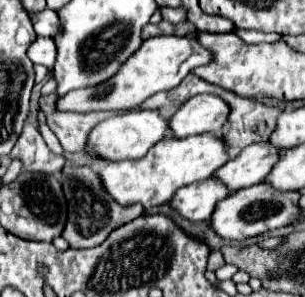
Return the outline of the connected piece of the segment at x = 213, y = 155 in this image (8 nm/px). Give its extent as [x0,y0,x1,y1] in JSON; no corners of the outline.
[99,133,227,209]

